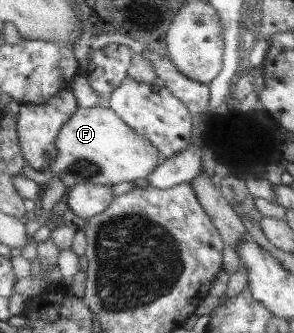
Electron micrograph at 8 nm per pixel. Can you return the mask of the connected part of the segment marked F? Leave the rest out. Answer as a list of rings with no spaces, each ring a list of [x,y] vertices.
[[[107,105],[86,108],[77,106],[76,112],[62,124],[56,140],[56,158],[48,166],[50,176],[58,176],[68,187],[80,183],[114,185],[121,182],[138,181],[147,178],[161,163],[160,151]]]

